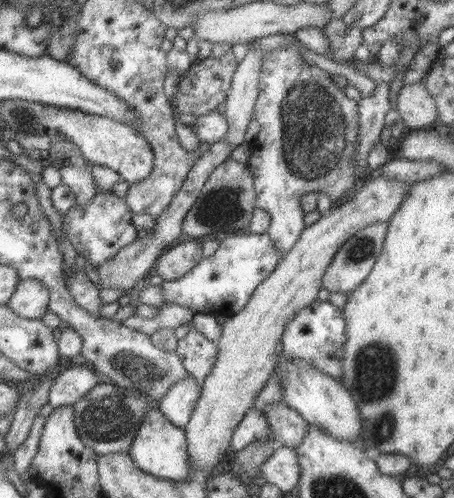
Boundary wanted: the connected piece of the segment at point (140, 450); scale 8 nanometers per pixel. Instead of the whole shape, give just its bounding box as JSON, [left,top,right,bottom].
[128,407,195,482]

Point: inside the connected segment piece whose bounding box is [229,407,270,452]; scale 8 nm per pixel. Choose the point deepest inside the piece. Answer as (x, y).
(252, 427)

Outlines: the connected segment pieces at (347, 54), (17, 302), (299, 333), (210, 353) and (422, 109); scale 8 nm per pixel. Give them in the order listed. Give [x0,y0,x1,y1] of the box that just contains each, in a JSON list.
[[320,19,363,61],[6,280,48,320],[279,299,345,380],[174,327,218,382],[396,82,438,131]]

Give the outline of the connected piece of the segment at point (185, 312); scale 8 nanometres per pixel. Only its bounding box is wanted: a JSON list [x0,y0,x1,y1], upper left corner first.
[119,303,193,337]

